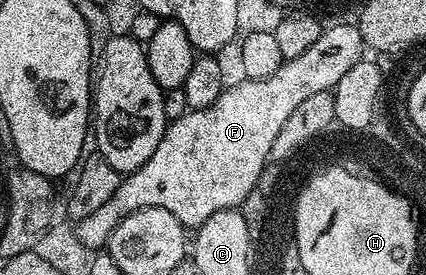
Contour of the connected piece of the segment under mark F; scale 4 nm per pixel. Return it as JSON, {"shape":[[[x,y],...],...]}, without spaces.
{"shape":[[[340,22],[326,26],[321,32],[319,41],[315,41],[311,49],[303,49],[299,57],[284,60],[281,67],[275,69],[275,73],[271,73],[271,77],[245,78],[242,83],[226,86],[220,97],[211,105],[198,111],[190,109],[183,117],[172,120],[166,126],[159,145],[155,145],[155,153],[151,153],[151,157],[147,157],[147,161],[143,161],[139,169],[128,172],[122,178],[119,189],[115,189],[113,196],[103,205],[99,205],[95,213],[76,220],[75,230],[80,241],[90,249],[104,248],[115,225],[123,217],[127,217],[127,213],[148,207],[167,209],[186,229],[203,226],[207,217],[220,211],[240,208],[256,182],[261,179],[266,170],[265,163],[270,162],[271,145],[275,145],[275,136],[278,135],[279,129],[283,129],[283,121],[287,121],[287,117],[291,117],[291,113],[295,113],[296,107],[306,97],[311,97],[311,93],[332,91],[339,77],[346,75],[351,70],[351,65],[360,61],[366,51],[366,45],[357,28]]]}

